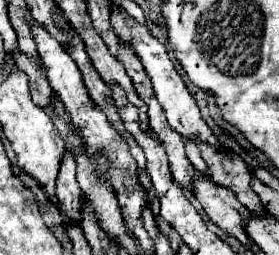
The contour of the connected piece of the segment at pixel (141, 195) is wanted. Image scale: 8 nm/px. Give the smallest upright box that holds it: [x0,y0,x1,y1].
[28,17,146,225]

